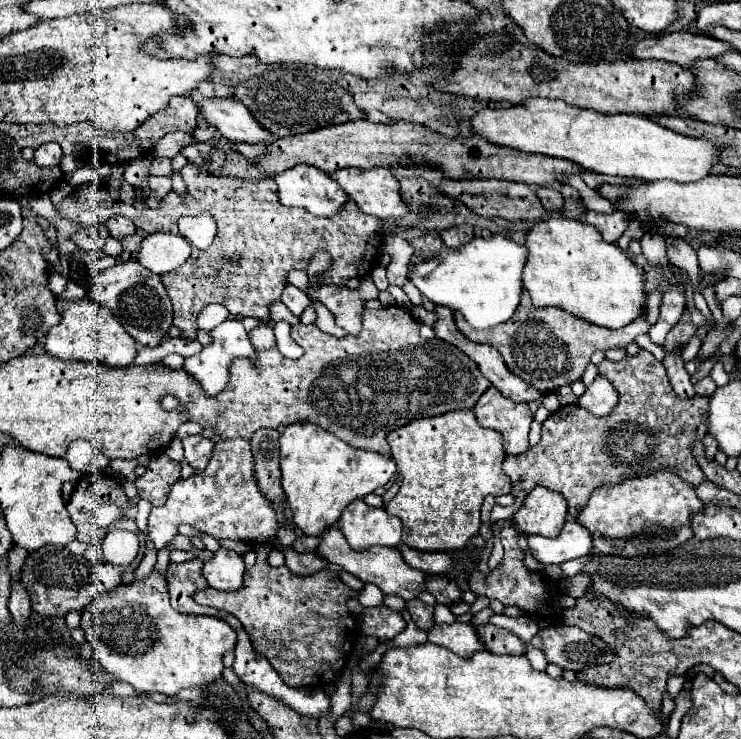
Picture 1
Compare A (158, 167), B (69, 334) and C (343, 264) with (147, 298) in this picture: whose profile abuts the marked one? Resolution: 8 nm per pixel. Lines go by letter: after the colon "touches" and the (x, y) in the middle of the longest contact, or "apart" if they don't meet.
A: apart
B: touches (114, 317)
C: touches (168, 297)

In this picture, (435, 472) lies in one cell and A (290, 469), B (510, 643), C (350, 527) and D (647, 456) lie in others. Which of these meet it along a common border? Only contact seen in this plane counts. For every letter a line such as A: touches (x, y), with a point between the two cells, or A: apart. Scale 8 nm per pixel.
A: touches (394, 463)
B: apart
C: touches (398, 517)
D: touches (506, 473)

